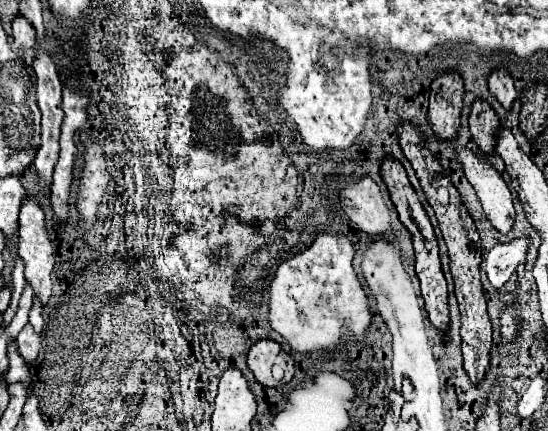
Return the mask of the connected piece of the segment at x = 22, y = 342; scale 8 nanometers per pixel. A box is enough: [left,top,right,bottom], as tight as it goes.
[17,323,39,363]

